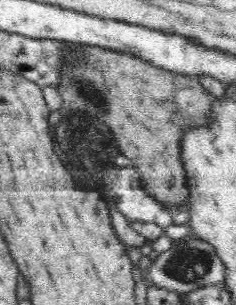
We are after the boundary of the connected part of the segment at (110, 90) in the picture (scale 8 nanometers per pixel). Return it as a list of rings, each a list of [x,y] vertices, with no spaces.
[[[66,43],[66,56],[61,67],[61,81],[56,88],[67,108],[79,110],[89,118],[105,122],[113,138],[117,140],[119,150],[131,159],[132,166],[138,170],[149,196],[161,204],[175,207],[189,204],[186,174],[181,162],[181,136],[187,128],[197,128],[209,120],[210,109],[216,98],[199,82],[198,77],[168,71],[157,67],[139,57],[119,54],[107,48],[99,48],[82,43]]]

